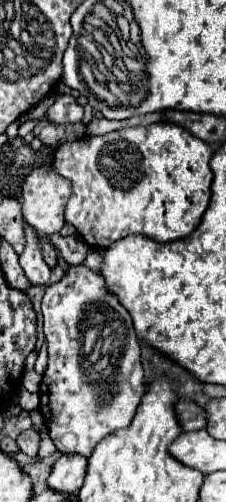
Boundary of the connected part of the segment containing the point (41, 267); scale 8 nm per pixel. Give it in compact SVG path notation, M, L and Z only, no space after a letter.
M31 228L25 230L25 236L27 236L27 246L25 246L23 254L19 256L21 268L25 270L31 284L47 284L49 276L51 276L51 270L45 264L41 240L39 240L37 232L31 230Z

